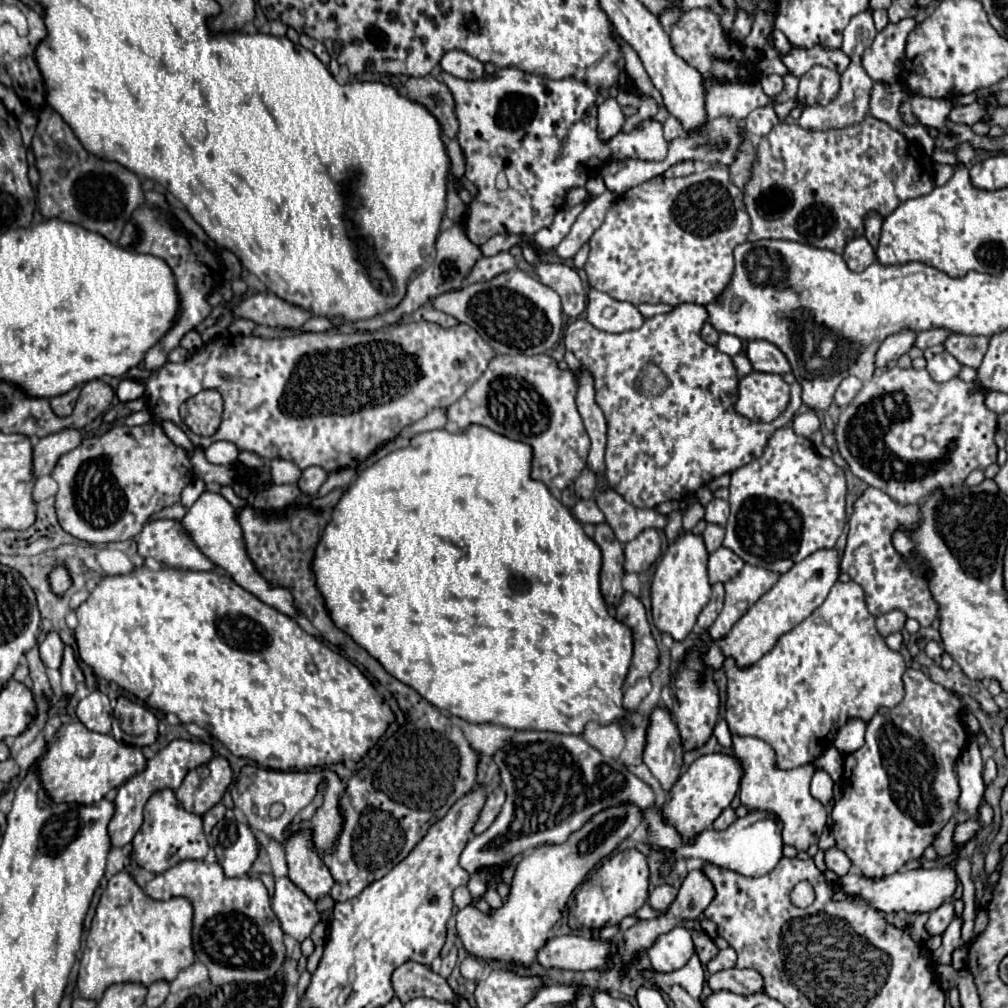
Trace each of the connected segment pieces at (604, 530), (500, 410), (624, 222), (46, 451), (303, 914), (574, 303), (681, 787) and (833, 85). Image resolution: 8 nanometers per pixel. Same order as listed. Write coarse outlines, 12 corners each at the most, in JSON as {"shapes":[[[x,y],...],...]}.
{"shapes":[[[605,522],[593,540],[603,554],[601,594],[609,612],[623,596],[623,544]],[[497,354],[453,406],[535,454],[563,490],[587,464],[575,378],[549,354]],[[725,168],[655,176],[591,236],[589,284],[707,306],[747,240]],[[77,430],[49,434],[33,446],[33,476],[81,444]],[[287,876],[275,880],[273,910],[297,942],[319,922],[315,902]],[[537,262],[533,276],[559,294],[567,316],[585,310],[587,294],[573,266]],[[727,754],[697,758],[661,814],[685,844],[713,828],[743,776]],[[813,66],[799,78],[803,106],[829,104],[839,94],[839,72]]]}

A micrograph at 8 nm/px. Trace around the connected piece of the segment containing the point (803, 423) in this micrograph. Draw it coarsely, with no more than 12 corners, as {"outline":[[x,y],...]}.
{"outline":[[813,410],[793,418],[793,430],[809,438],[821,422]]}

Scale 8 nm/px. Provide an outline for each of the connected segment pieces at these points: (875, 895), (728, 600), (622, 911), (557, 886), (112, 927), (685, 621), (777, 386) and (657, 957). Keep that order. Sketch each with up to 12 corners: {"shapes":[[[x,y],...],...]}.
{"shapes":[[[955,862],[941,868],[839,878],[883,912],[931,912],[951,900]],[[745,566],[725,582],[725,606],[709,628],[713,640],[779,580]],[[639,850],[615,852],[589,874],[571,928],[599,930],[647,900]],[[611,806],[519,862],[509,898],[457,910],[479,960],[529,966],[573,890],[639,826]],[[127,872],[97,906],[77,992],[171,982],[195,962],[187,898]],[[685,532],[651,584],[651,618],[683,642],[711,596],[707,550]],[[751,372],[735,410],[771,422],[789,404],[779,374]],[[689,930],[659,934],[647,956],[657,972],[683,968],[693,956]]]}

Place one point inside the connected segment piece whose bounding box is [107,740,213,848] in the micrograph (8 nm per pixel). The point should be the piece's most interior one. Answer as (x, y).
(166, 769)

